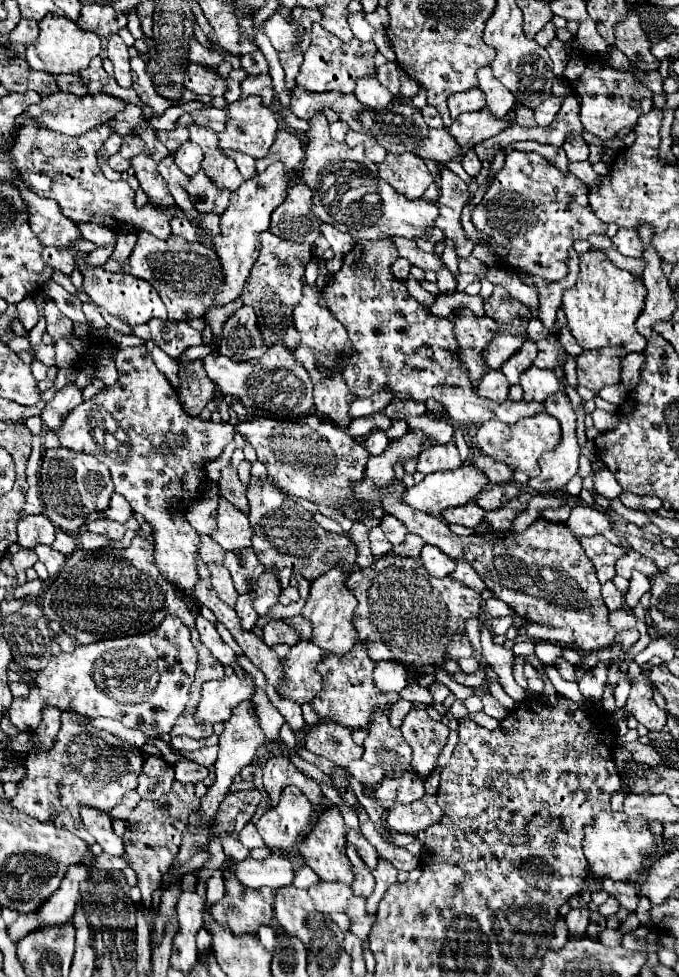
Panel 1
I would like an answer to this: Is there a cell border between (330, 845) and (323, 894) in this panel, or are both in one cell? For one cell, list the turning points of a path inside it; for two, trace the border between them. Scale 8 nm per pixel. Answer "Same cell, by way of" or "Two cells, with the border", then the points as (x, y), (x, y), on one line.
Two cells, with the border (322, 881), (328, 883), (341, 883), (342, 885), (347, 885), (351, 887)

